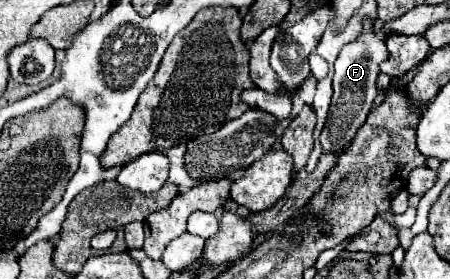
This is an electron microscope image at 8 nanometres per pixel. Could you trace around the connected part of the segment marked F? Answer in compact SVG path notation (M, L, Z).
M363 20L361 24L365 24L365 32L361 32L355 42L345 44L345 48L335 60L333 100L327 124L319 136L323 152L341 152L351 144L359 126L363 126L363 122L367 120L371 104L377 96L377 76L381 72L379 66L389 58L389 50L385 48L385 36L379 36L383 30L379 30L375 24L369 24L369 20Z

